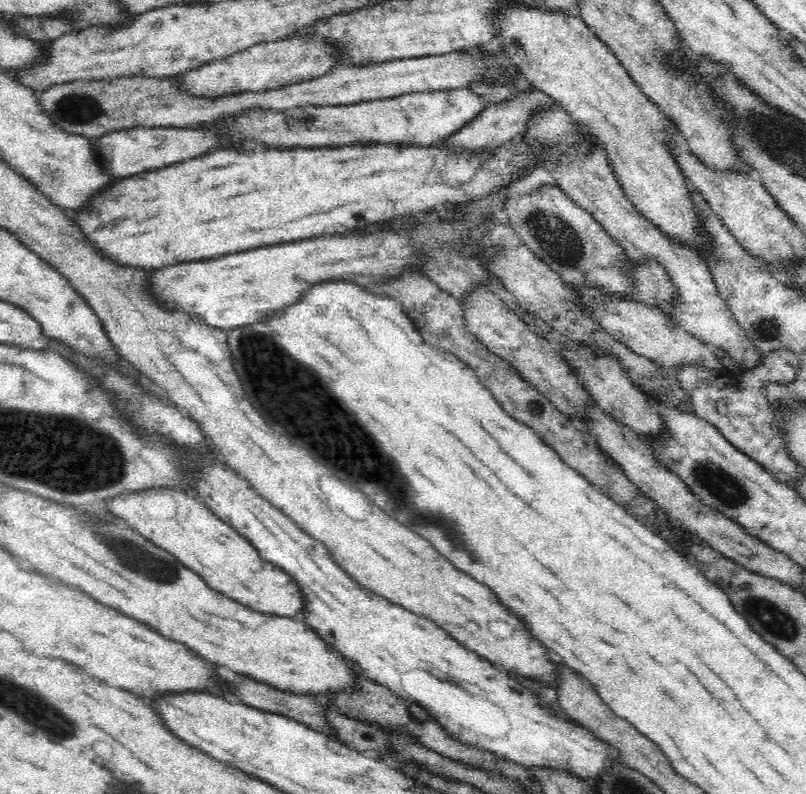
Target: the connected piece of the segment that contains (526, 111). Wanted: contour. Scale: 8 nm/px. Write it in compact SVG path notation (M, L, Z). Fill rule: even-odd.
M530 86L525 93L516 95L509 101L504 101L499 105L492 105L484 108L481 114L478 114L476 118L472 118L472 121L468 125L464 125L461 130L453 133L450 137L438 142L436 147L446 147L446 149L462 149L470 150L496 150L496 146L500 146L502 142L510 140L516 134L521 134L522 130L526 128L526 122L530 120L538 110L543 110L544 106L557 106L554 99L550 95L544 93L544 91L537 90Z

